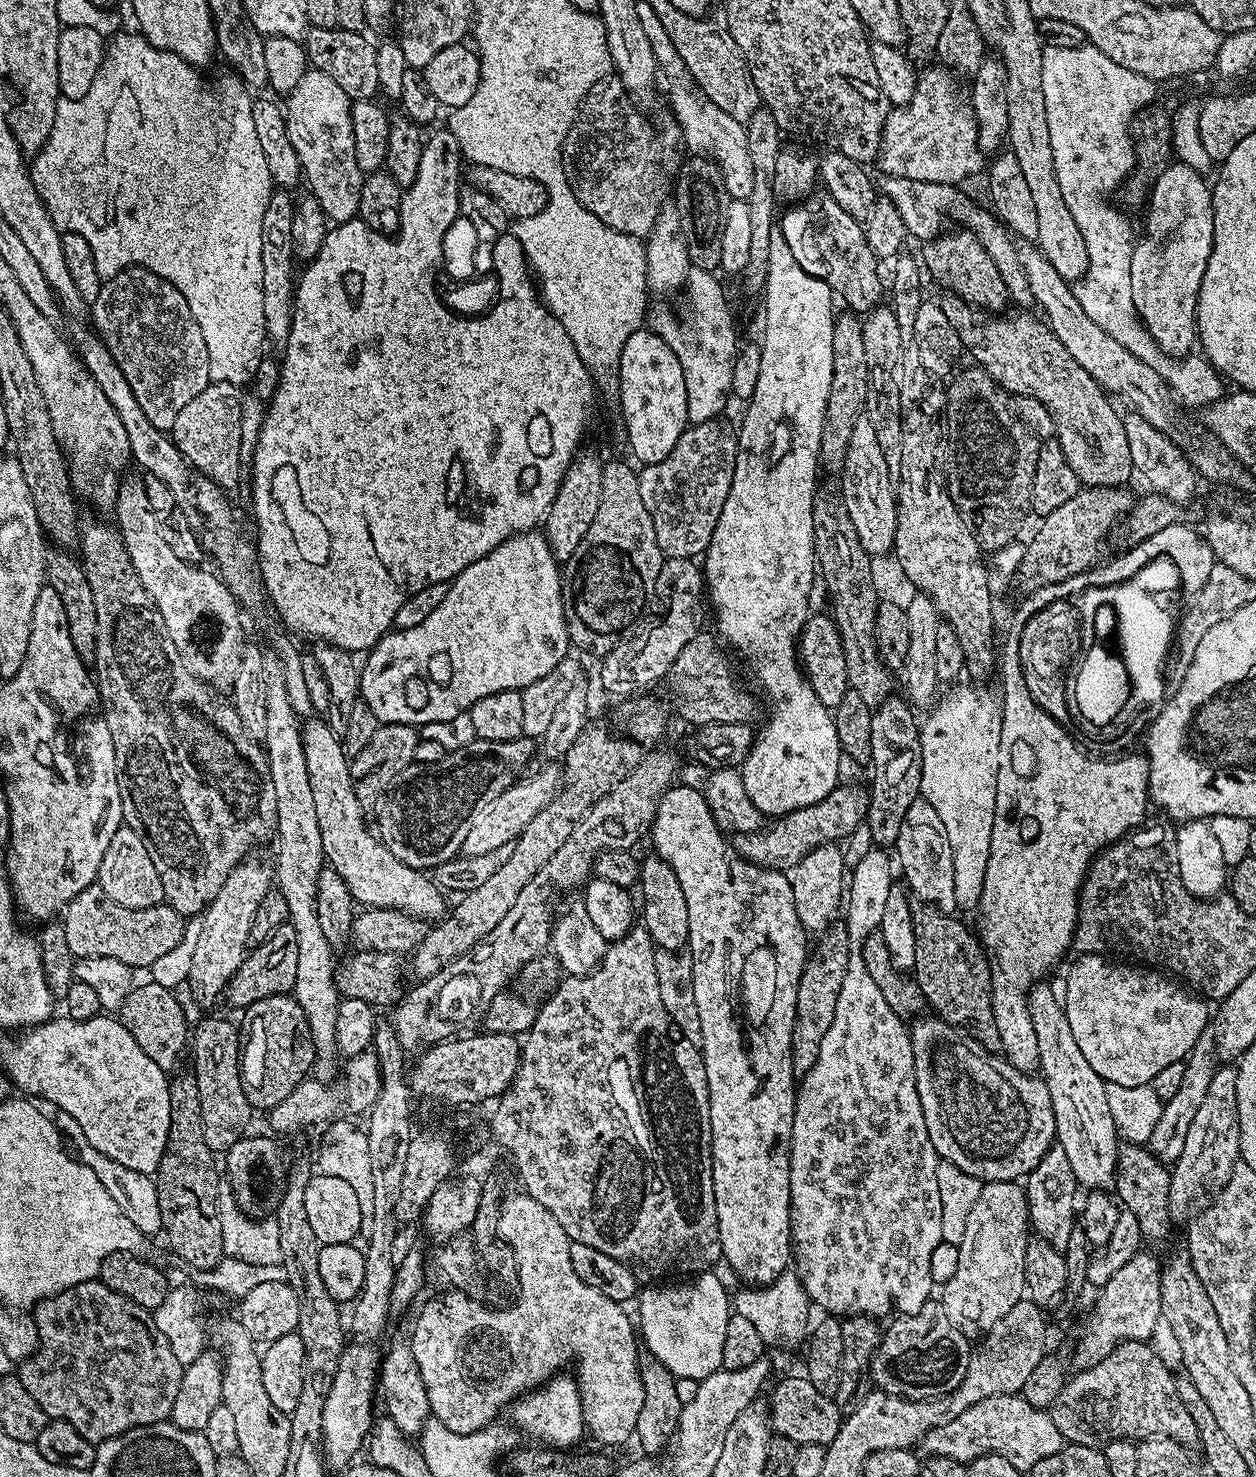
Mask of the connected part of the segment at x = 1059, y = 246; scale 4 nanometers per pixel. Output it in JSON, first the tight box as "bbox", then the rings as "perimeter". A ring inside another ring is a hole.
{"bbox":[1000,12,1091,280],"perimeter":[[[1028,12],[1028,20],[1036,20],[1032,24],[1028,24],[1028,28],[1006,28],[1006,38],[1011,44],[1006,44],[1000,50],[1000,57],[1007,70],[1007,87],[1009,94],[1007,96],[1007,112],[1008,112],[1008,131],[1007,137],[1010,138],[1010,150],[1018,158],[1021,163],[1022,174],[1025,175],[1026,183],[1029,185],[1030,194],[1033,195],[1034,210],[1037,211],[1038,238],[1035,243],[1045,258],[1052,264],[1054,270],[1058,272],[1064,279],[1073,280],[1089,271],[1091,259],[1089,254],[1084,252],[1085,243],[1079,230],[1076,230],[1076,219],[1070,213],[1066,206],[1064,197],[1062,196],[1062,188],[1058,184],[1056,171],[1053,162],[1053,147],[1050,145],[1050,128],[1046,122],[1045,98],[1042,90],[1042,62],[1044,61],[1043,43],[1037,32],[1039,21],[1033,14]]]}

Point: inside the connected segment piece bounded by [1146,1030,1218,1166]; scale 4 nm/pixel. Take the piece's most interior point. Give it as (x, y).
(1167, 1142)

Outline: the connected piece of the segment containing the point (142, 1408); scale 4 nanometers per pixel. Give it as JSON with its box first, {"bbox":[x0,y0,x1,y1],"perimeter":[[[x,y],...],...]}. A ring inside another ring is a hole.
{"bbox":[18,1279,185,1445],"perimeter":[[[95,1279],[41,1301],[35,1306],[35,1316],[34,1336],[38,1347],[34,1357],[23,1365],[22,1370],[19,1369],[18,1375],[26,1390],[30,1390],[30,1398],[42,1406],[48,1417],[70,1422],[82,1438],[94,1445],[129,1432],[131,1428],[147,1428],[171,1417],[185,1365],[174,1358],[170,1344],[156,1329],[153,1313],[149,1309],[130,1302]]]}

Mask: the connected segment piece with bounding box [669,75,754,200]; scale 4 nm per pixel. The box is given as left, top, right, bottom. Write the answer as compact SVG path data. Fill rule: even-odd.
M692 75L688 78L688 88L684 88L684 96L680 96L680 100L673 100L669 104L680 126L685 147L692 148L690 150L696 154L710 152L723 172L725 193L734 200L748 200L754 186L754 170L748 154L747 127L708 102L708 96L696 86ZM688 88L693 88L692 92L688 92ZM700 108L708 108L708 124L704 124L704 120L696 120L696 116L700 116Z

